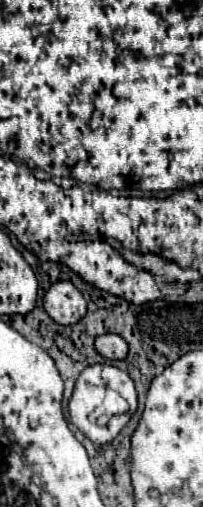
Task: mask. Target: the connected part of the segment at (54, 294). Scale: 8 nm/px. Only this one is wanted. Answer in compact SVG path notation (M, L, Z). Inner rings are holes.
M56 282L44 294L44 310L56 324L76 324L86 316L86 300L72 282Z

